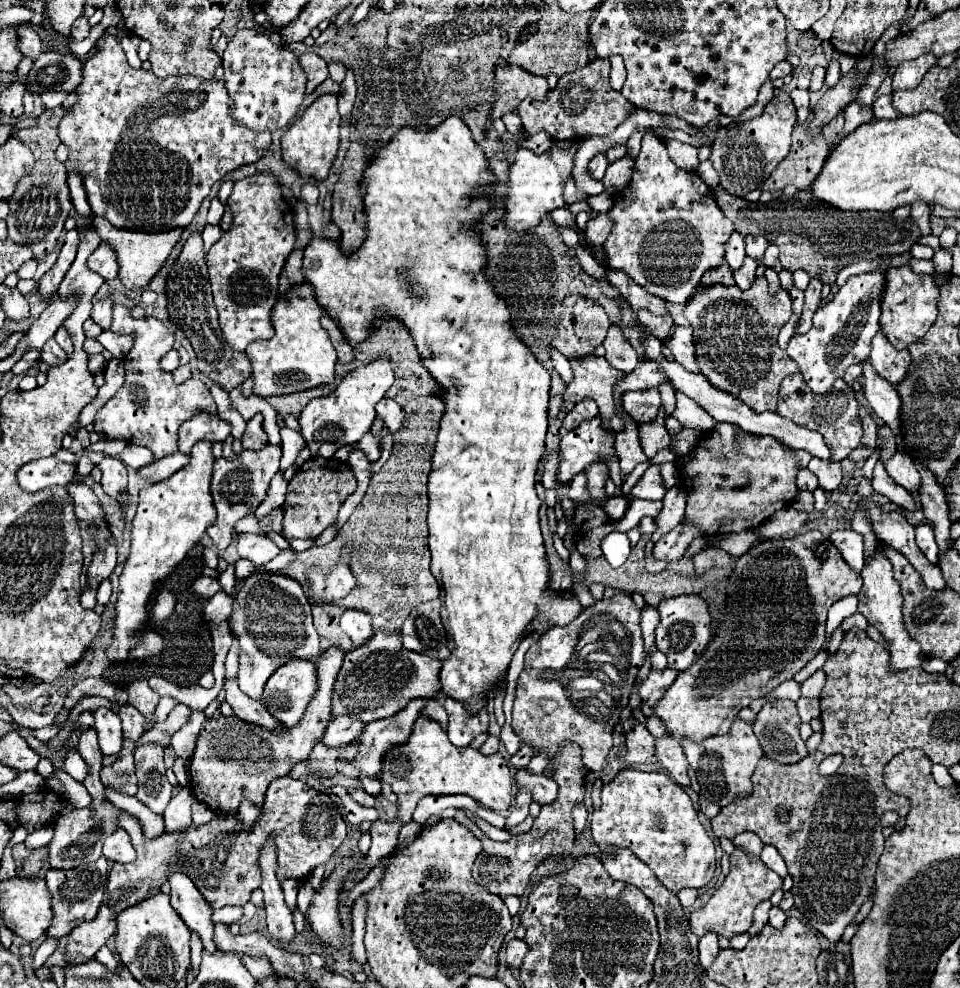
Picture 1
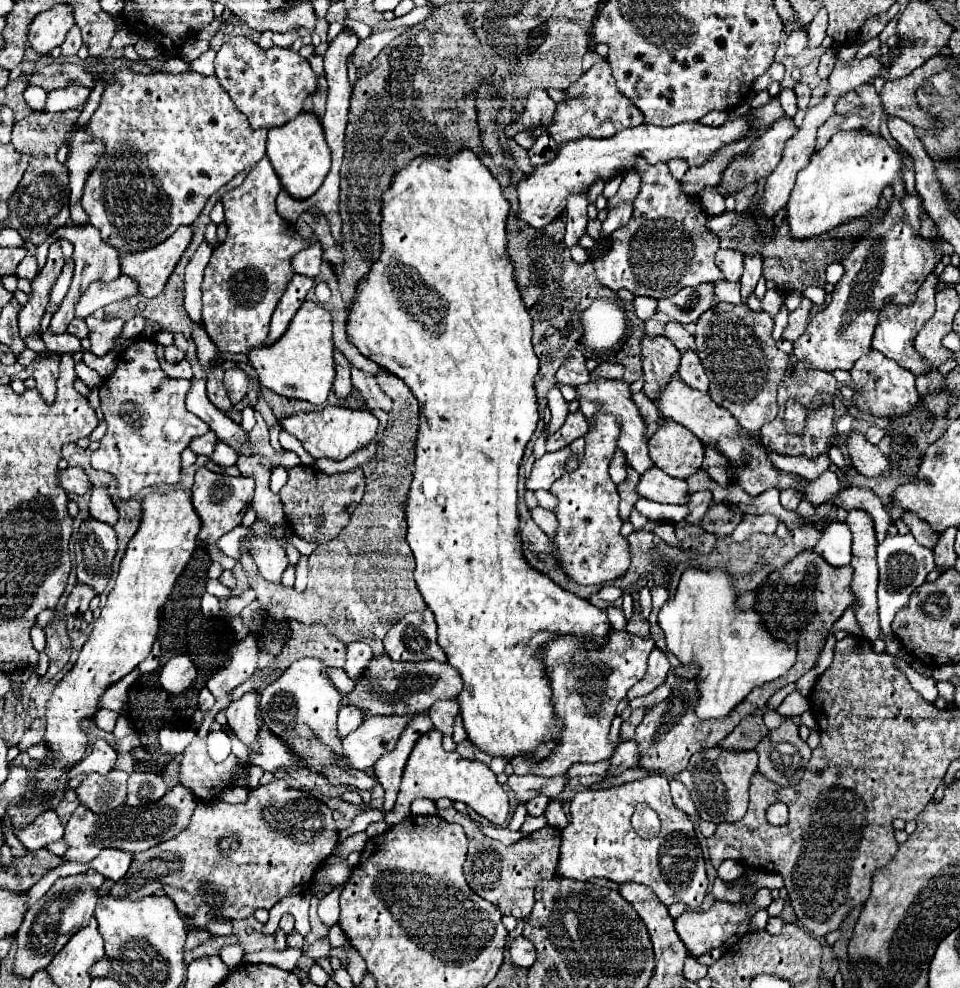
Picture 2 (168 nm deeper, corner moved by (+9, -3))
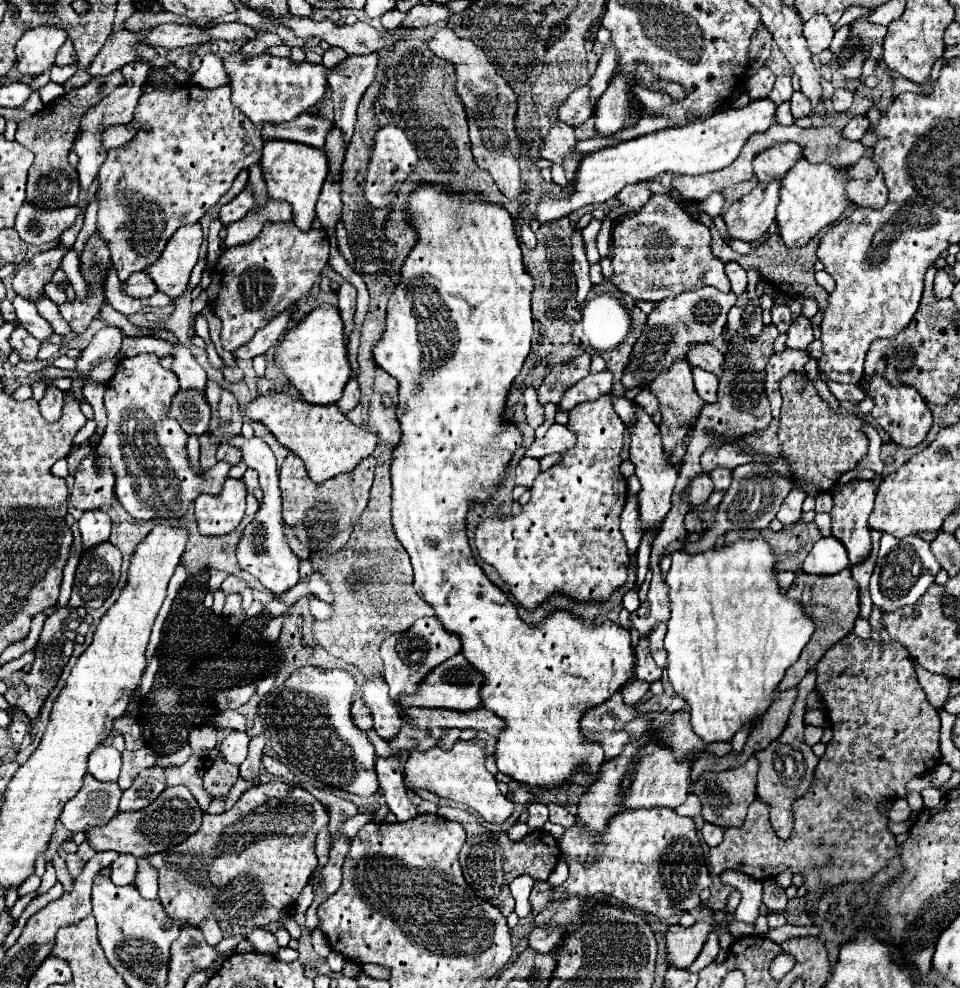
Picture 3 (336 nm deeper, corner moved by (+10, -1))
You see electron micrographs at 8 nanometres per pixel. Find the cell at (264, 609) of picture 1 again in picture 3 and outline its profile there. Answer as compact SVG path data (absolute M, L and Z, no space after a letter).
M233 731L231 735L227 735L223 741L221 741L221 747L219 747L219 753L223 755L223 759L227 763L233 763L233 765L241 765L247 757L247 745L249 745L249 737L247 733L243 731Z

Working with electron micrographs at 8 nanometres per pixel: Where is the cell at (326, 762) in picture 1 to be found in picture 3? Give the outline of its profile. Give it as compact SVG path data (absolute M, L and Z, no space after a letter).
M411 707L405 711L403 717L403 727L399 731L399 735L389 741L391 749L405 749L405 751L427 751L431 747L437 745L439 739L443 739L445 731L449 729L477 729L477 731L485 731L489 735L501 733L501 721L497 719L495 713L489 713L489 709L481 707L477 711L469 711L469 713L457 713L457 711L449 711L449 709L419 709L419 707Z

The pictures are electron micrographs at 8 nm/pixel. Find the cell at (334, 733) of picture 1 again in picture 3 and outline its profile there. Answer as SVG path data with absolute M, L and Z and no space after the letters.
M357 697L355 699L355 703L353 703L353 721L355 721L355 725L359 727L359 729L363 729L363 731L369 731L371 727L373 727L373 717L371 717L371 709L365 705L365 701L361 699L361 697Z

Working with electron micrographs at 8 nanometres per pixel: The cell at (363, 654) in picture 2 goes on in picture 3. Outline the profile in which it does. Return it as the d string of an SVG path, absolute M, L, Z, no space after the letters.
M383 677L363 683L363 699L367 701L373 713L373 729L383 741L391 741L397 737L401 729L401 717L397 713L397 705L389 699L389 687Z

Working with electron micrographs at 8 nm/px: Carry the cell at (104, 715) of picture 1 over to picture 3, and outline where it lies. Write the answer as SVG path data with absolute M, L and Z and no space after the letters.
M99 745L89 755L89 773L99 781L117 781L121 771L121 753L111 745Z

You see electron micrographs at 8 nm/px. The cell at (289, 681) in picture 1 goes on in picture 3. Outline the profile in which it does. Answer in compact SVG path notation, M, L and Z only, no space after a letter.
M307 665L297 669L281 687L279 695L265 701L265 735L281 759L287 759L301 773L323 785L343 789L361 797L379 791L375 773L375 747L365 731L357 729L351 719L355 695L355 677L341 669L323 671Z

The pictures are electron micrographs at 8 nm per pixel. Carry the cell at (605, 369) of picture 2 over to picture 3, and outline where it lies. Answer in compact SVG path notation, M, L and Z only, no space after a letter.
M601 371L597 375L591 373L589 377L583 377L577 385L567 389L565 397L559 401L557 407L563 409L563 411L569 411L583 401L595 401L597 397L611 391L611 381L613 381L611 371Z

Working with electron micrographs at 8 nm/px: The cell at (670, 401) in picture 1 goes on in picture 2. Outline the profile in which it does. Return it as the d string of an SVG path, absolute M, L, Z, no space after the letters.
M666 417L658 419L658 429L650 437L648 447L654 465L670 477L688 479L702 465L704 447L700 439Z

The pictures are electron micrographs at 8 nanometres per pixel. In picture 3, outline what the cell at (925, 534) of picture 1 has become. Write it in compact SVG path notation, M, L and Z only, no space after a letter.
M883 533L877 565L871 575L871 583L869 583L871 599L883 613L895 611L905 605L913 605L935 581L935 575L939 573L939 569L941 565L933 557L929 543L923 541L919 535L907 535L907 537L897 539L889 533Z

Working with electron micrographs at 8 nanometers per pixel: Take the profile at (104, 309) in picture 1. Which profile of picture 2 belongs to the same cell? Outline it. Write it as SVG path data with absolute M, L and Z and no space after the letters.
M86 317L86 325L90 329L90 351L94 355L106 355L112 349L112 339L120 333L124 321L122 319L110 319L110 321L98 321L96 317Z

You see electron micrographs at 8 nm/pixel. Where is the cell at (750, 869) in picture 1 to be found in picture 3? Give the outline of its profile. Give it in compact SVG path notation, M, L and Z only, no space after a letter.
M713 917L701 919L693 927L687 927L687 929L681 925L667 927L665 931L667 965L675 969L687 969L701 953L711 927L713 927Z

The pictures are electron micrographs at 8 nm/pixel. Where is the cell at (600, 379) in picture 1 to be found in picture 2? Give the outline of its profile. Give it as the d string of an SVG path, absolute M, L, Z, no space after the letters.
M596 379L596 381L588 381L584 385L578 385L574 387L576 389L576 395L578 395L578 401L580 401L580 411L584 413L584 417L588 419L590 427L594 427L594 415L596 411L606 411L610 415L614 415L620 423L620 435L618 435L618 447L626 453L628 457L628 463L630 467L636 471L636 473L646 473L654 463L648 455L648 445L646 445L646 425L632 401L632 393L628 389L628 383L626 381L618 381L618 379Z

